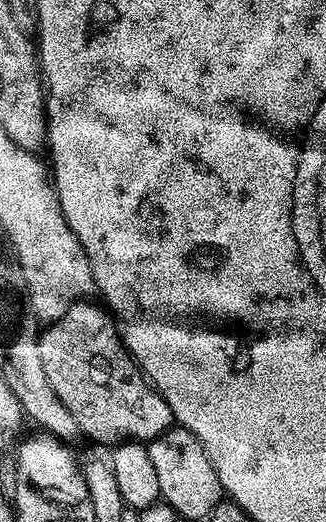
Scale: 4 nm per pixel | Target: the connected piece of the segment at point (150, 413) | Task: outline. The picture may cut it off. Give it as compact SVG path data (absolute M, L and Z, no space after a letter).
M81 299L69 307L62 319L51 322L40 334L38 352L42 355L42 368L46 370L46 379L50 379L50 387L54 387L58 399L69 409L70 415L74 415L81 434L100 445L115 447L129 439L147 438L148 420L159 419L161 406L152 405L148 398L149 382L129 355L112 314L103 304L92 303L91 300Z

